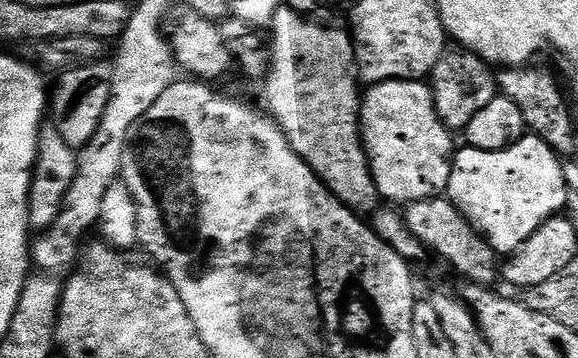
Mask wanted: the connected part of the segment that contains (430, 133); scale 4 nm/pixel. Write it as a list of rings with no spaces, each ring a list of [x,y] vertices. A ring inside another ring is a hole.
[[[424,80],[384,81],[368,86],[359,101],[359,128],[369,169],[373,172],[373,182],[378,194],[389,200],[386,202],[404,207],[413,201],[442,196],[448,190],[455,156],[454,134],[439,119],[433,91]]]

